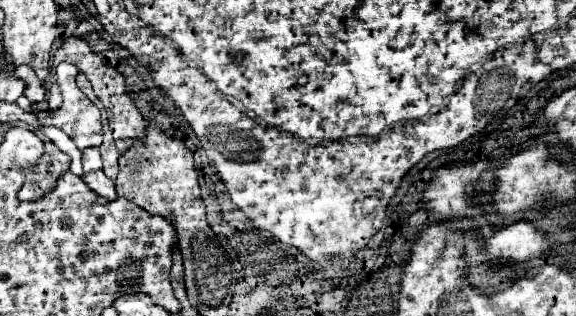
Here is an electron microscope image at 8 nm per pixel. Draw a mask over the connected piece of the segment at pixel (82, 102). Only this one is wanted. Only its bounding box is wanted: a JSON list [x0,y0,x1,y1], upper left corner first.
[36,63,102,149]

